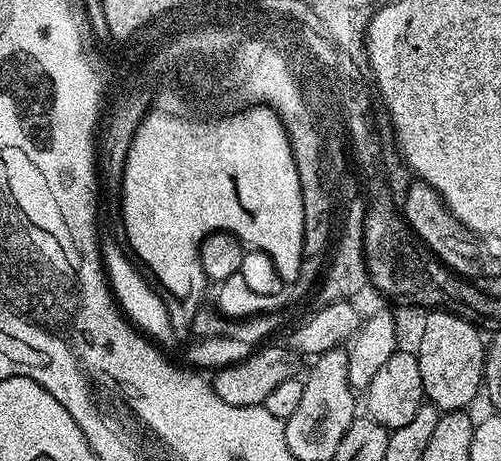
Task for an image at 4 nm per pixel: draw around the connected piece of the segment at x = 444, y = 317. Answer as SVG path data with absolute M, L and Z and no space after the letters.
M431 311L426 316L417 348L424 398L443 413L466 410L485 381L485 337L483 339L470 325L472 322L458 312Z

